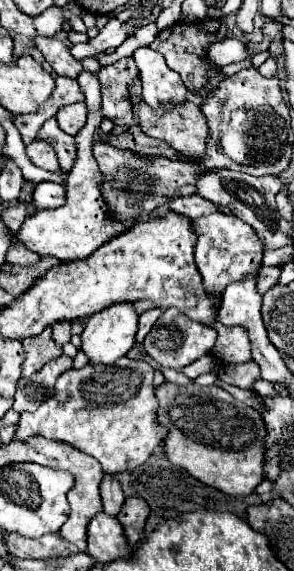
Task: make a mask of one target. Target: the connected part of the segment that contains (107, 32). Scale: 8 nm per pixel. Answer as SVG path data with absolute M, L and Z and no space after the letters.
M112 17L104 29L100 29L100 33L80 45L72 45L70 53L74 55L74 59L84 59L84 57L94 57L98 53L104 53L110 47L120 47L126 37L134 31L134 21L120 21L118 17Z

